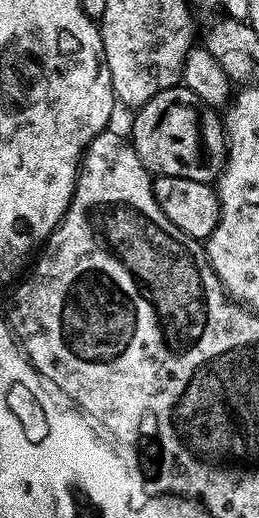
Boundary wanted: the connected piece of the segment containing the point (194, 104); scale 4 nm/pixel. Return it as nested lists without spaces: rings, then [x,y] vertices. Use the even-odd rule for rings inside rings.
[[[176,86],[161,90],[136,111],[139,113],[135,116],[129,140],[137,158],[152,177],[176,176],[202,184],[211,184],[216,179],[229,148],[220,117],[203,112],[202,106],[196,92]]]

